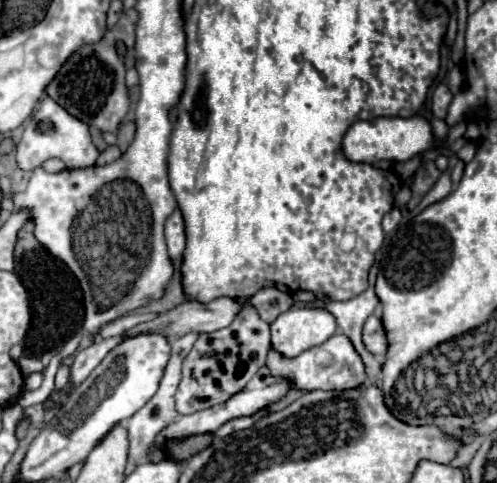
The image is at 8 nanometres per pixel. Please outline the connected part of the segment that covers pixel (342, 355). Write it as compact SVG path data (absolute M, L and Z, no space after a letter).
M336 333L334 337L330 337L330 341L308 349L306 353L294 357L294 359L286 359L286 357L278 357L278 353L274 353L270 349L268 353L268 361L266 367L274 373L274 375L282 375L286 379L290 379L294 383L296 389L336 389L336 391L344 391L350 387L358 387L366 375L364 375L364 365L358 357L358 353L354 353L354 347L350 345L350 341L346 341L346 337L342 337L340 333Z

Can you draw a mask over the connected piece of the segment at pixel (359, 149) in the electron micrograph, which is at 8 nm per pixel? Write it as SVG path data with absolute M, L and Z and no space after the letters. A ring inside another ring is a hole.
M378 117L372 121L356 121L348 131L342 141L346 157L350 161L360 161L360 163L378 163L382 159L388 161L408 161L414 155L430 149L434 143L432 135L432 125L426 117Z

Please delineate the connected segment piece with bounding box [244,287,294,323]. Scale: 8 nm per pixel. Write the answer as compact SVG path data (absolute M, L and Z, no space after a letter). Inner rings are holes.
M275 287L260 289L254 297L250 297L244 303L250 305L250 307L254 307L258 311L258 315L266 323L272 323L280 313L284 313L284 311L288 311L288 309L294 307L292 295L278 291Z

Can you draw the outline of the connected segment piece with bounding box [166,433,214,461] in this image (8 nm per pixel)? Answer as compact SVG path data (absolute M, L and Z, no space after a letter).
M204 433L204 435L188 437L188 439L178 441L178 443L168 443L168 445L166 445L166 455L168 455L170 459L178 459L178 461L188 459L188 457L200 453L202 449L210 447L210 445L212 445L212 439L214 439L214 437L212 437L210 433Z

